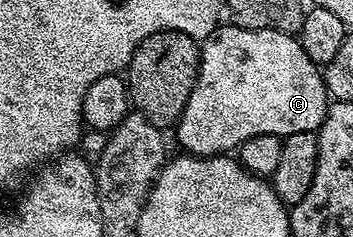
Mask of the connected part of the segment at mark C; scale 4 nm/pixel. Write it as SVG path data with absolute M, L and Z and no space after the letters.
M227 22L202 41L197 82L177 125L179 144L183 147L180 149L192 156L217 156L238 149L245 138L257 134L282 138L302 132L318 133L328 107L329 97L320 65L311 61L295 36L277 30L245 30Z

